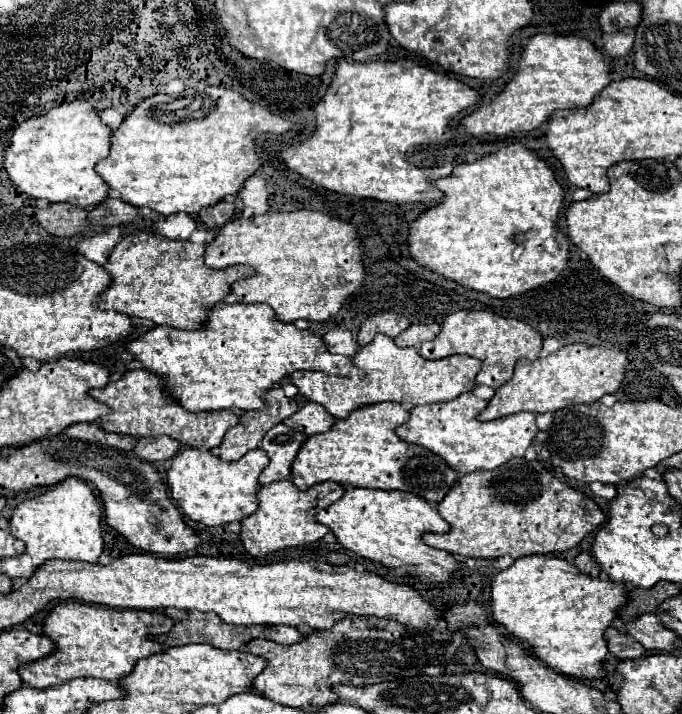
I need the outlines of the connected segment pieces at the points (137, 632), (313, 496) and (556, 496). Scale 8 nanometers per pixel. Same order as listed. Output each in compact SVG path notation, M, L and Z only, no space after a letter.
M62 602L46 616L44 622L44 634L52 638L58 648L48 658L20 666L20 676L24 684L32 688L52 688L86 676L118 684L134 670L138 660L164 652L162 644L156 642L154 636L168 634L174 624L176 622L164 612L116 610L80 602Z
M292 480L284 482L274 482L272 486L262 486L258 492L260 508L256 514L248 516L242 520L242 534L240 540L244 548L248 550L250 556L264 556L276 550L286 550L286 548L306 548L322 540L330 528L322 526L316 520L316 514L320 508L334 504L338 498L342 498L346 492L344 486L336 482L320 482L308 490L296 490Z
M514 458L512 462L490 472L472 472L462 476L456 488L452 488L438 504L438 510L452 530L448 534L424 534L424 542L432 548L440 548L462 558L500 558L506 554L512 558L522 558L530 554L564 552L580 544L590 532L606 522L606 514L592 498L554 478L540 462L526 458Z

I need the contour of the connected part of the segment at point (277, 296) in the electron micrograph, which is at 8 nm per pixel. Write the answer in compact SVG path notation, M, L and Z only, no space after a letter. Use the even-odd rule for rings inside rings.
M296 210L296 212L268 212L268 214L262 214L262 216L252 216L252 218L234 218L230 220L216 236L216 240L212 244L206 246L206 254L204 254L204 260L206 260L206 266L210 268L226 268L226 264L248 264L256 270L256 276L252 278L246 278L242 282L236 282L236 286L232 288L232 294L236 294L240 298L240 302L264 302L268 306L274 308L276 316L282 320L282 322L296 322L300 318L304 320L310 320L310 322L324 322L328 320L330 316L336 316L342 308L342 304L346 302L348 296L352 296L358 288L364 286L364 280L366 280L366 270L364 270L364 248L362 248L362 242L358 238L358 228L350 222L344 222L340 218L334 218L330 214L324 214L324 212L318 212L318 210Z

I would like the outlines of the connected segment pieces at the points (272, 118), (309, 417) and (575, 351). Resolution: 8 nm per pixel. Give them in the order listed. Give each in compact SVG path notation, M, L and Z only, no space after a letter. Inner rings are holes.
M230 88L184 90L180 96L156 94L136 106L122 126L114 130L110 156L96 164L96 172L132 206L148 206L162 216L180 212L192 216L202 208L216 206L226 196L240 194L246 178L262 168L262 160L256 154L256 138L260 134L286 134L288 130L292 130L290 120L272 114L268 108L246 100Z
M306 402L296 414L292 414L284 420L286 426L300 430L306 436L326 432L330 426L334 426L334 422L336 422L336 418L332 414L328 414L322 404L316 404L316 402Z
M568 344L558 352L538 360L518 360L512 380L502 384L488 406L482 410L482 420L496 420L516 412L556 412L574 404L598 402L604 394L618 392L624 374L628 370L628 358L618 348L596 348L588 344Z

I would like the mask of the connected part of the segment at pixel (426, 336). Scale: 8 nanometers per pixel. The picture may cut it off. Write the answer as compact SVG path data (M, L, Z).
M412 324L408 330L404 330L404 334L396 336L394 342L402 348L406 346L414 346L418 348L422 342L428 342L428 340L434 340L436 334L428 328L428 326L422 326L422 324Z

